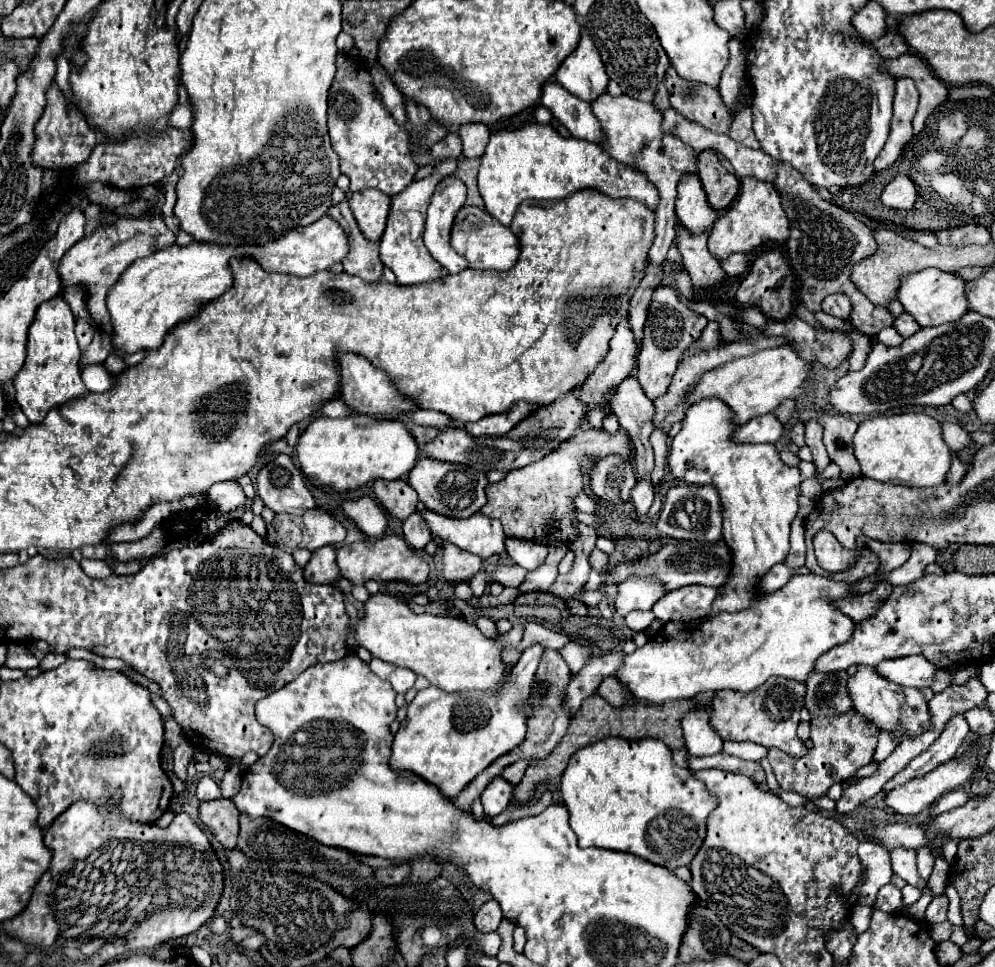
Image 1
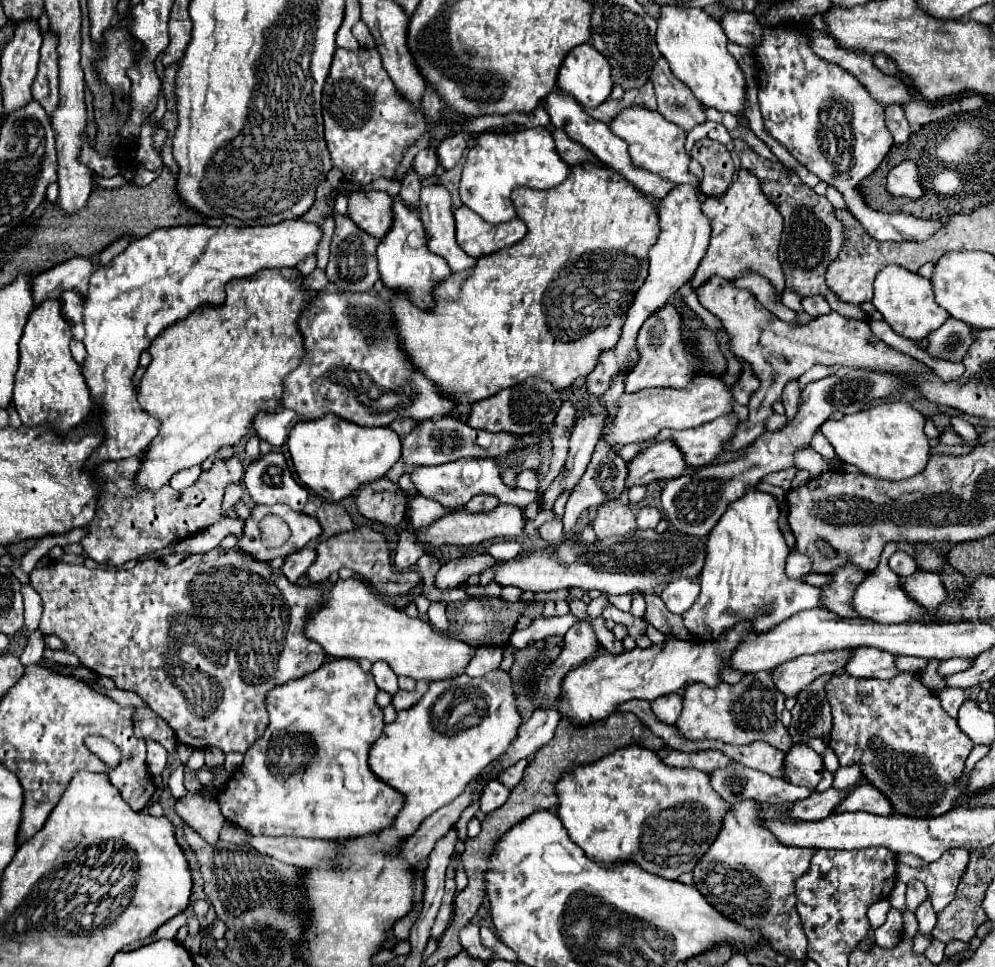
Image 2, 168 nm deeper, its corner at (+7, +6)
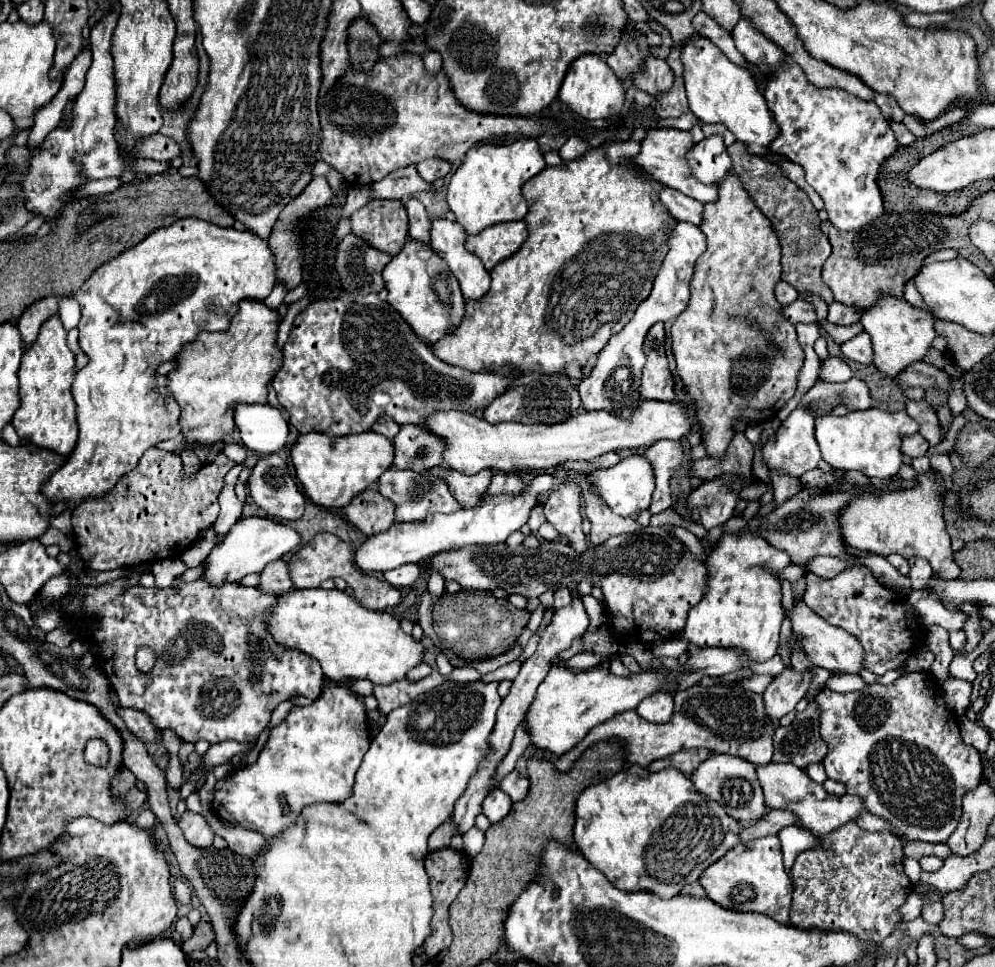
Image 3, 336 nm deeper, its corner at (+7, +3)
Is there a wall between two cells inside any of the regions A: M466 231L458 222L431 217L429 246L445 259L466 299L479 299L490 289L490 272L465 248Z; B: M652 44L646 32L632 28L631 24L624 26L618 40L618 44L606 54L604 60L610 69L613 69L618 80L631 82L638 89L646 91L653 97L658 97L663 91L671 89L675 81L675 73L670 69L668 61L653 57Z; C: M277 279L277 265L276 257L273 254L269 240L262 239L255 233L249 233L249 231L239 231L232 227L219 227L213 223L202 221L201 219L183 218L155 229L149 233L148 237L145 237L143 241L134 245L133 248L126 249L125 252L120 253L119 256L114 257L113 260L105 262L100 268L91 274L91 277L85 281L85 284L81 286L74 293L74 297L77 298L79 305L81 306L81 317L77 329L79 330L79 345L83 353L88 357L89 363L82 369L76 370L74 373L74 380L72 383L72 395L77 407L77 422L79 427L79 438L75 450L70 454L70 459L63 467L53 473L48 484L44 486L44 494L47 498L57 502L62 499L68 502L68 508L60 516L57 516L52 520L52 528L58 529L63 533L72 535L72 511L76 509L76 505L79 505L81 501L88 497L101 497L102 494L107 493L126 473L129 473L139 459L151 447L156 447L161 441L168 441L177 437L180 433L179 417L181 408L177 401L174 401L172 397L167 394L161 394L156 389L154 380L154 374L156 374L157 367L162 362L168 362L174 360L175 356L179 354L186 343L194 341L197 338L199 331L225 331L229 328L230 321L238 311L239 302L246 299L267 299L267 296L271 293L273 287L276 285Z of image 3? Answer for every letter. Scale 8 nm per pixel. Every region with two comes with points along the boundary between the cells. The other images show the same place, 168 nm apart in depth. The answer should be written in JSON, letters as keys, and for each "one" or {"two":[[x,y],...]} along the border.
{"A":"one","B":{"two":[[651,56],[644,62],[644,71],[636,75],[631,81]]},"C":"one"}

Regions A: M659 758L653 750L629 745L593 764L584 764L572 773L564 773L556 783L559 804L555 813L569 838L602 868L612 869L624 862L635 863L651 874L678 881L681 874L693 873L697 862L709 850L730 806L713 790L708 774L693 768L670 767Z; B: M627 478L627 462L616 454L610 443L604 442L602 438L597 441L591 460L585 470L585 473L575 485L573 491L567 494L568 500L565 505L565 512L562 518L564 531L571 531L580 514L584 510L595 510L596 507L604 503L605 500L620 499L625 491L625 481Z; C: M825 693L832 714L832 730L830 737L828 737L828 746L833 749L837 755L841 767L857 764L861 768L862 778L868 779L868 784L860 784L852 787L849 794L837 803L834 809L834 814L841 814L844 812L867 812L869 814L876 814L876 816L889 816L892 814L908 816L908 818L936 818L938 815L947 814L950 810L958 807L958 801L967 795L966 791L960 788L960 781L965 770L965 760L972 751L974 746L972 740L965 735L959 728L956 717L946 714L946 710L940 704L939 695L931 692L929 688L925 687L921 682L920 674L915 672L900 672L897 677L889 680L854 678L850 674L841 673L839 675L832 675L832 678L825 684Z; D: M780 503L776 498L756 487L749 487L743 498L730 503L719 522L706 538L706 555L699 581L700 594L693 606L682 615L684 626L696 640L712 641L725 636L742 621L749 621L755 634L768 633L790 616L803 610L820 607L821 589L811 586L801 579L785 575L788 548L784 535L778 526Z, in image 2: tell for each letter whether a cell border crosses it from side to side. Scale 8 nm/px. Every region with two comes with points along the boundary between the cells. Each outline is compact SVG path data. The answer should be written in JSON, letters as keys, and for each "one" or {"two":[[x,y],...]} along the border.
{"A":"one","B":"one","C":{"two":[[868,784],[870,783],[888,800],[893,813]]},"D":"one"}

